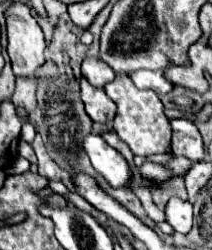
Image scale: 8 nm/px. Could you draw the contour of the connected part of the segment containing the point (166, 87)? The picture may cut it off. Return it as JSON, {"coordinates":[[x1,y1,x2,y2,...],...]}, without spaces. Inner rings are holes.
{"coordinates":[[136,70,134,74,128,74,128,76,130,76,132,84,134,84,136,88,140,88,140,90,150,88,150,90,154,90,156,94,166,94,166,92,172,90,172,86,170,86,170,82,164,78,162,70]]}

